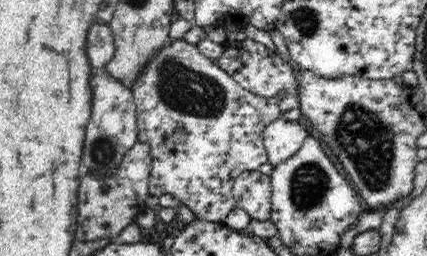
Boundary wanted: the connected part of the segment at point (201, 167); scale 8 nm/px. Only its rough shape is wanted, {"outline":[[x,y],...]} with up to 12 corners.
{"outline":[[186,39],[132,84],[149,193],[205,221],[266,164],[278,97]]}

